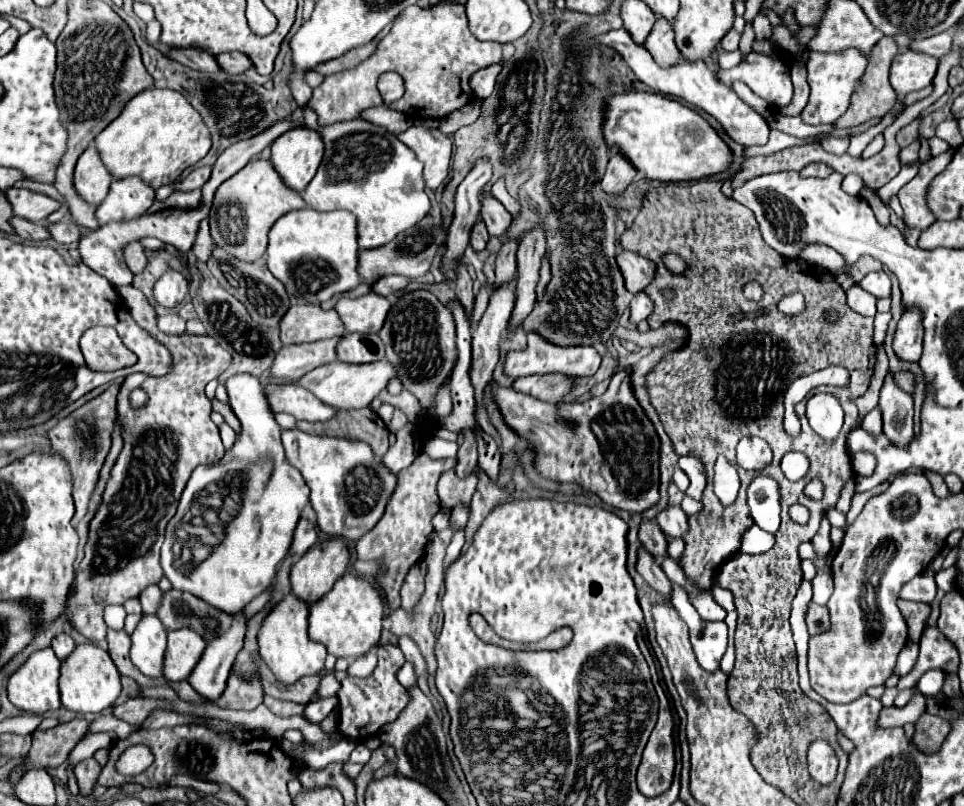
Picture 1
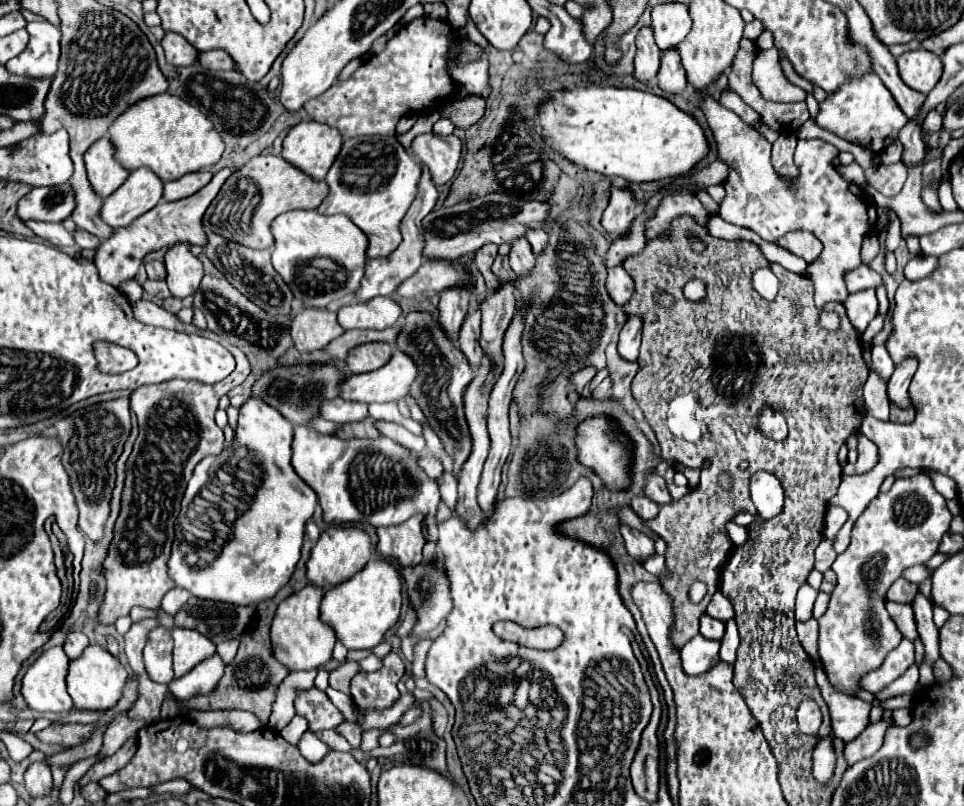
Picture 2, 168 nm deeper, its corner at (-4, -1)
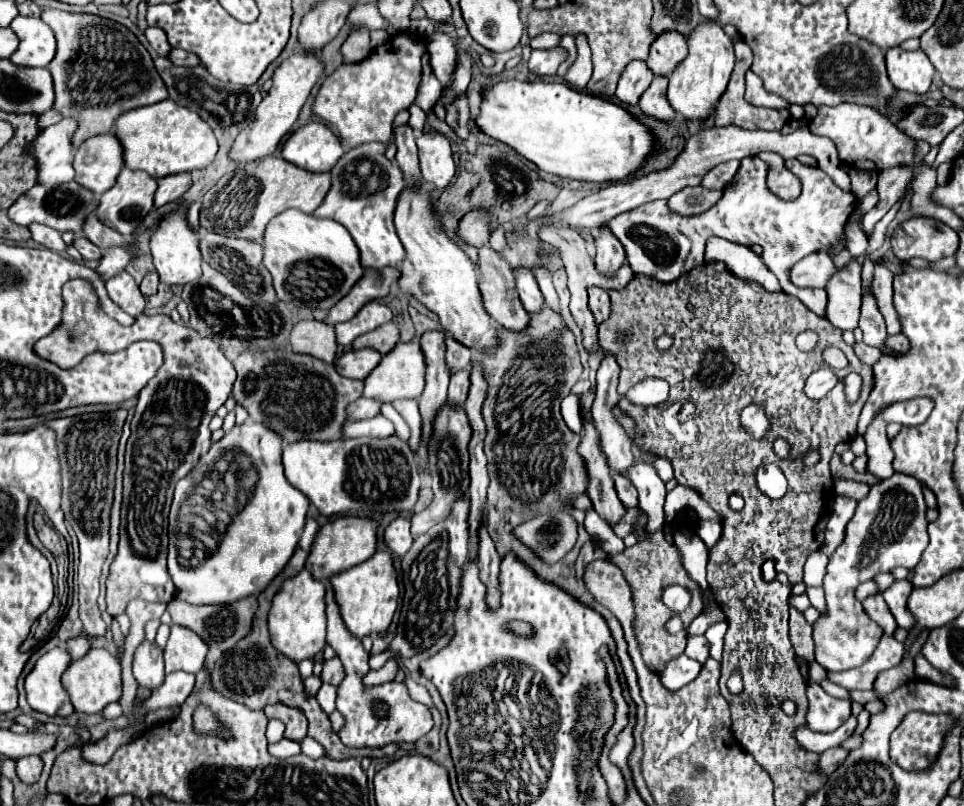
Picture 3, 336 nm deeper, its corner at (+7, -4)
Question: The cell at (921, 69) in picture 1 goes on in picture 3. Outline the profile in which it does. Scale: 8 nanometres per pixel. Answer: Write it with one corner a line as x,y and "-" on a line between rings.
890,48
886,52
886,68
894,88
914,94
928,92
934,78
934,66
922,50
906,52
902,48

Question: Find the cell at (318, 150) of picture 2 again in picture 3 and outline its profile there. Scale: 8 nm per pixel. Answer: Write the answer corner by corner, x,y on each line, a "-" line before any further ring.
310,122
294,130
282,144
282,158
310,172
328,172
344,154
336,134
322,122

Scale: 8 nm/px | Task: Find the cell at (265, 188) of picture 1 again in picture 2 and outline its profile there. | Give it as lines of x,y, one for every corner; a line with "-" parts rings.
257,155
249,159
241,169
229,175
221,191
209,205
203,217
205,231
223,235
225,239
235,239
245,247
271,249
271,221
291,209
317,209
327,197
327,183
315,181
297,167
293,167
283,157
275,155

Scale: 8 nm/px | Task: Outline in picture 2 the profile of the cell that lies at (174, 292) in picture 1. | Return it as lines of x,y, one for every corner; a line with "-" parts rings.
175,243
165,253
167,285
175,297
193,295
203,279
203,263
195,257
189,243

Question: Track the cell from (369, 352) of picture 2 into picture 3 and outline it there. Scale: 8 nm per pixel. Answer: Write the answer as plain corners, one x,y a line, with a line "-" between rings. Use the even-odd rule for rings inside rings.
362,348
362,350
348,350
336,360
336,370
340,376
346,378
360,378
364,380
380,362
380,354
372,348
-
358,374
358,376
352,376
-
366,374
366,376
362,376

